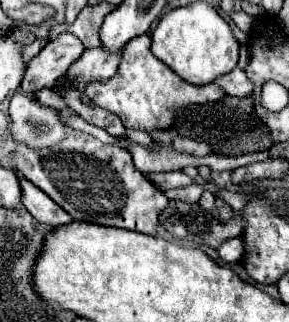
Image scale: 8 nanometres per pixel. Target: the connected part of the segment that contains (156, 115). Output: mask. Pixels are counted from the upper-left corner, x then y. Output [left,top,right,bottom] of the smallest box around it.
[87,34,225,132]

